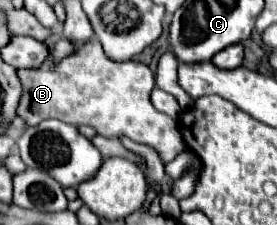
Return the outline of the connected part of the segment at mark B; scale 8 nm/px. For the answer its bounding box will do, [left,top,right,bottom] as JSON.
[16,37,186,163]

